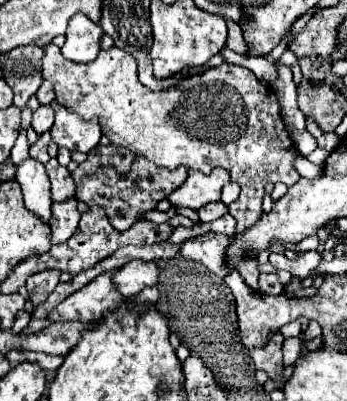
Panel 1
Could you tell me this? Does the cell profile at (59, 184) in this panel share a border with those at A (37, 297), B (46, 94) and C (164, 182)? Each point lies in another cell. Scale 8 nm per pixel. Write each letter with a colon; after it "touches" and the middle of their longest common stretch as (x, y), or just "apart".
A: apart
B: apart
C: touches (74, 184)

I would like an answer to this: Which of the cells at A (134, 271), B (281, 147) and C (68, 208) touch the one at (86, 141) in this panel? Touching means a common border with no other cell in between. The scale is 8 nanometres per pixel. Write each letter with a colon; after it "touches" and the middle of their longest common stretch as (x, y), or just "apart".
A: apart
B: touches (80, 115)
C: apart

